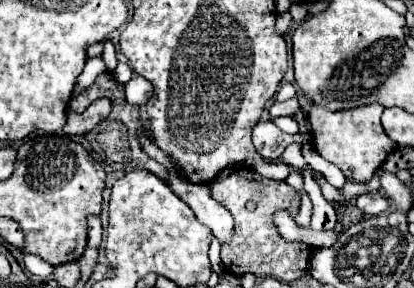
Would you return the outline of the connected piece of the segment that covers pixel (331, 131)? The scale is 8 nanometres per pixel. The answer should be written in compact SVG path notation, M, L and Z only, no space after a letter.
M311 105L307 117L311 117L311 137L315 151L329 163L335 163L349 181L367 183L389 157L389 153L397 147L381 127L379 119L383 109L385 107L381 105L363 105L355 109L329 111L327 107Z

